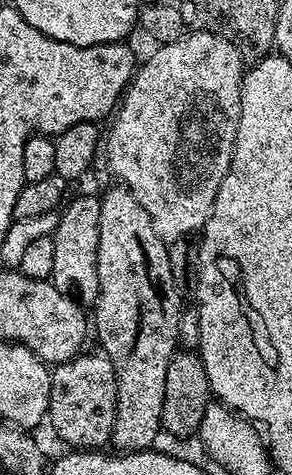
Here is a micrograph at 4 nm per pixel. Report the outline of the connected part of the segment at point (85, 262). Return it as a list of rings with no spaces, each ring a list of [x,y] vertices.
[[[77,195],[64,204],[58,227],[53,231],[55,269],[51,281],[59,293],[82,305],[92,305],[99,297],[99,209],[100,198]]]

